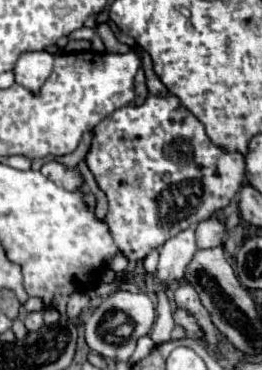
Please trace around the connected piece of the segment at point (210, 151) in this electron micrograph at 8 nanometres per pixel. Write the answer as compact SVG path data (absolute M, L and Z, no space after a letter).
M173 94L147 96L141 106L127 104L107 116L99 126L95 126L95 136L85 160L99 188L107 194L109 212L105 222L111 236L119 250L133 262L143 260L151 250L163 246L163 242L181 230L207 220L215 210L225 208L245 180L243 154L215 146L205 134L205 126Z

